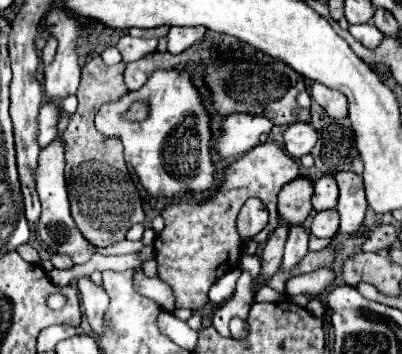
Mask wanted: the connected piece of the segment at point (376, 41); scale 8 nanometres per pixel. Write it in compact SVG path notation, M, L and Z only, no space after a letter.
M359 24L359 26L349 26L349 32L365 46L365 48L377 48L381 44L381 40L385 38L375 24Z

